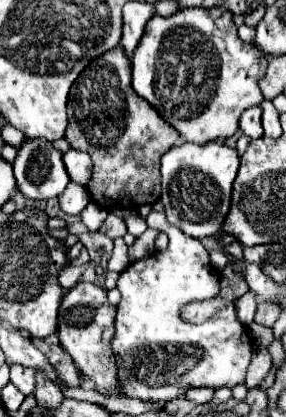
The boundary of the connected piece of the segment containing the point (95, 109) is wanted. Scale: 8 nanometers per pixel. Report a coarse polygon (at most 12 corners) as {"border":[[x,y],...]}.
{"border":[[122,46],[82,70],[66,138],[100,208],[160,198],[180,142],[134,94]]}

